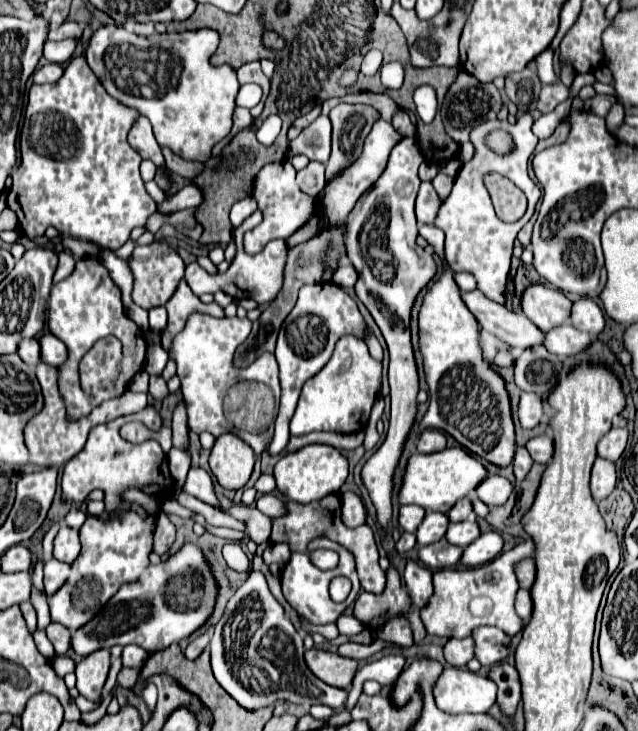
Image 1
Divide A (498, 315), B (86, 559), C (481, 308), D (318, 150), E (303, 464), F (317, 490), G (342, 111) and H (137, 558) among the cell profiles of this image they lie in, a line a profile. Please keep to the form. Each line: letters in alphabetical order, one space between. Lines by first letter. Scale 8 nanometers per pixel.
A C
B H
D
E F
G

